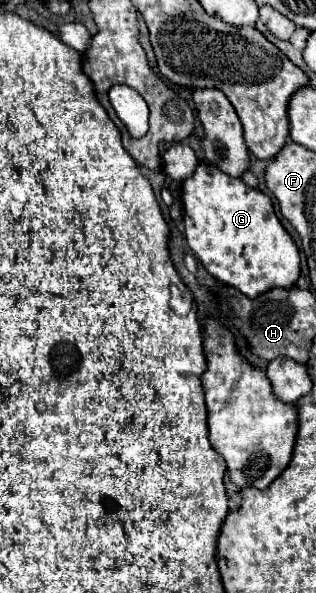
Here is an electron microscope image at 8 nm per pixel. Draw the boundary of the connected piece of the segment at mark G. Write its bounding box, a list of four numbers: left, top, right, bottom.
[180,162,300,298]

